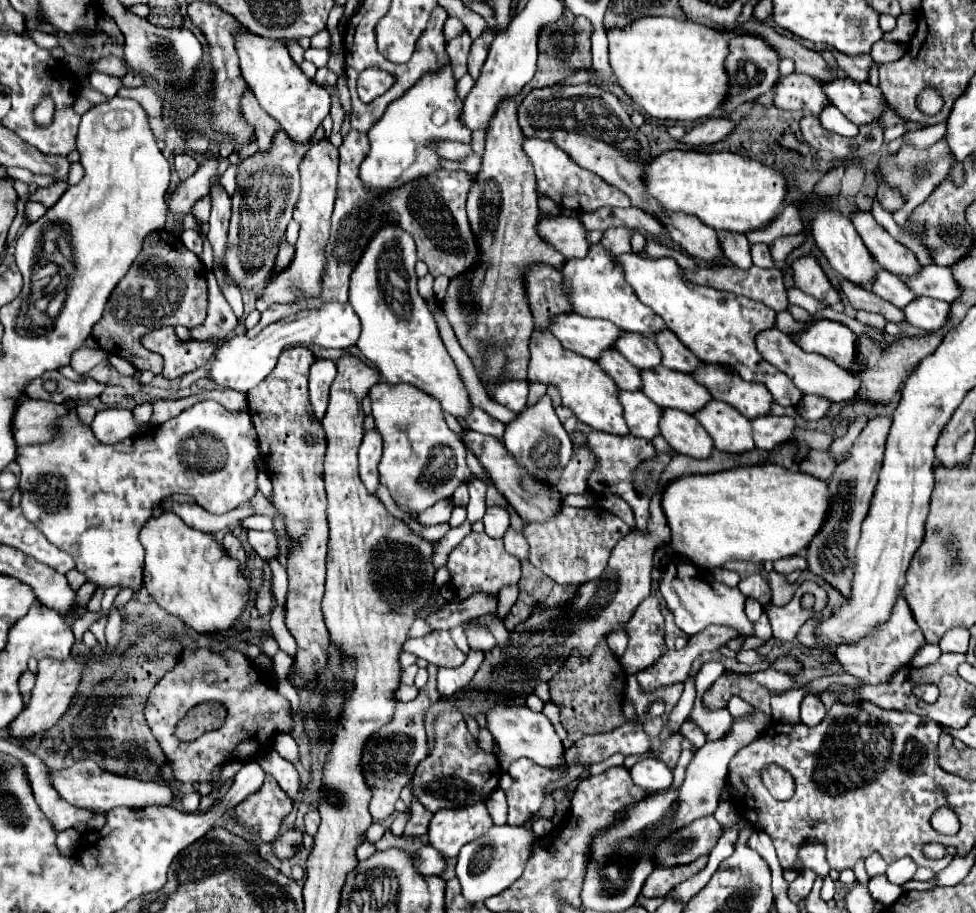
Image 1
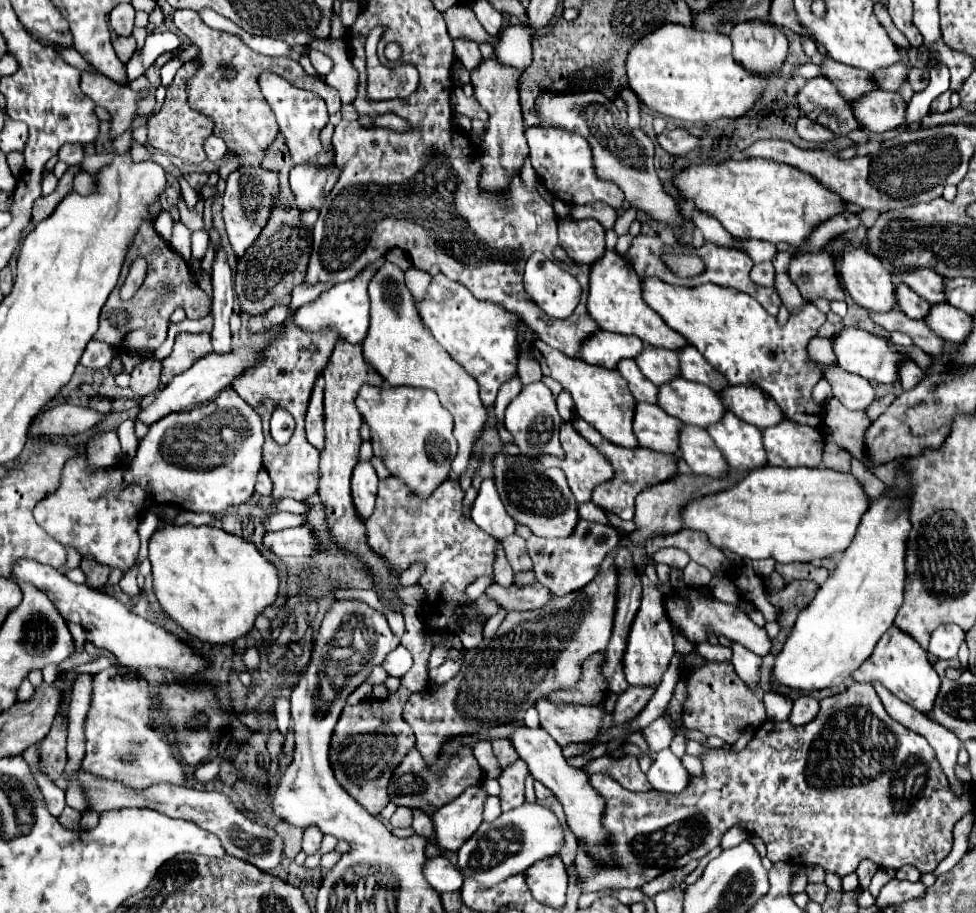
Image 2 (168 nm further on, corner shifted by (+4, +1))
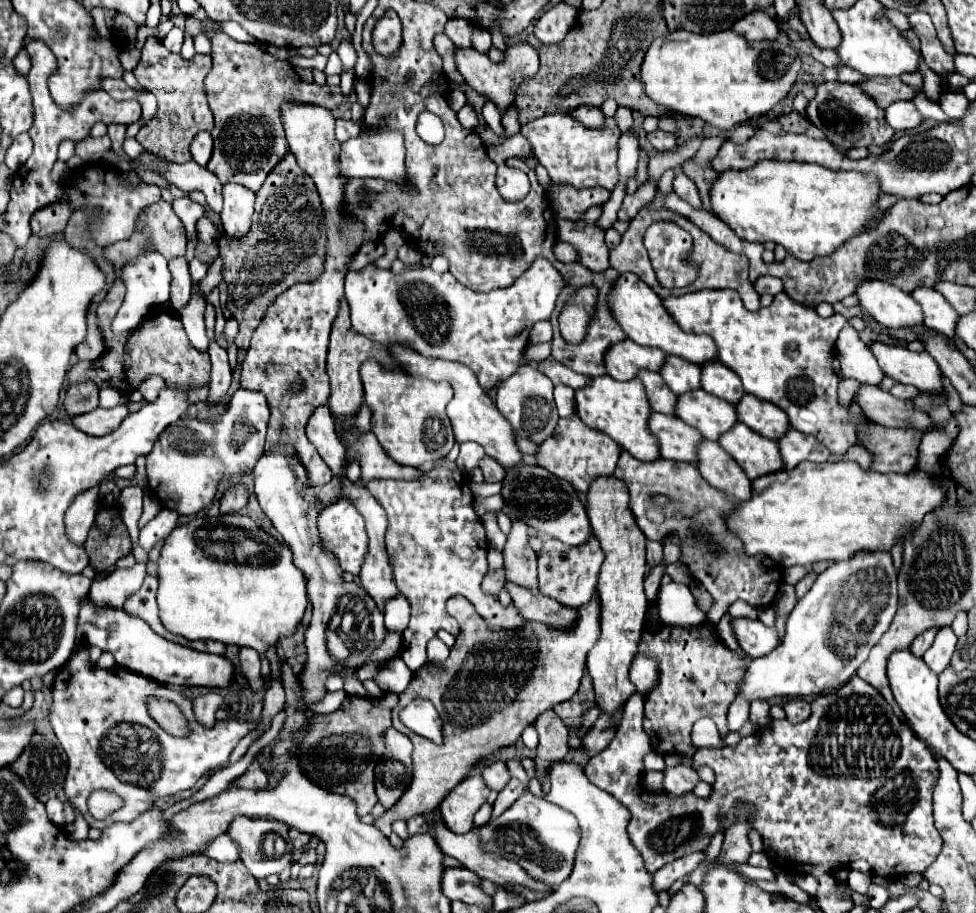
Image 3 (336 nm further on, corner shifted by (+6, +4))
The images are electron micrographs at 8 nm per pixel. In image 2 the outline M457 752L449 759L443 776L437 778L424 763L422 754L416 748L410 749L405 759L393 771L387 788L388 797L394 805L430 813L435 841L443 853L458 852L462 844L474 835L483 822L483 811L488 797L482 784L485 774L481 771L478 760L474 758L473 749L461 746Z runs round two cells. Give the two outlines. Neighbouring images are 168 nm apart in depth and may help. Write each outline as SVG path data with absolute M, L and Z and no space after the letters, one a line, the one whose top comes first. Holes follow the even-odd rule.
M461 746L458 753L449 759L448 767L443 776L437 778L436 774L424 763L422 754L416 748L410 749L402 762L393 771L392 779L388 784L387 793L390 801L397 806L408 807L410 810L423 810L428 813L436 812L445 803L458 798L468 787L481 784L485 774L474 758L473 749Z
M483 784L468 787L458 798L430 813L439 849L456 853L483 822L488 797Z

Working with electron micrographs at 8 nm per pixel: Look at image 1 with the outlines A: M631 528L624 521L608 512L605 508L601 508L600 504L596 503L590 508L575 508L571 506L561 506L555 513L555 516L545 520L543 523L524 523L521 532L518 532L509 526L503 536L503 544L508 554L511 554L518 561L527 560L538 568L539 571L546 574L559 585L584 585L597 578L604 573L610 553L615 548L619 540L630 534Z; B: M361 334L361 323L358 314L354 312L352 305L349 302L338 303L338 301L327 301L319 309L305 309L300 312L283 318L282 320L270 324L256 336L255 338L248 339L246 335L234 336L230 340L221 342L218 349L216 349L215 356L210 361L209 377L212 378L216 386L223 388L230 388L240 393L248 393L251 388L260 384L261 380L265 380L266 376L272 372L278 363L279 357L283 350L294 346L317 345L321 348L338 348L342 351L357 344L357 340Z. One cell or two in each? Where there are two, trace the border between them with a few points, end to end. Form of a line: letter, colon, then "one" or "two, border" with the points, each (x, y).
A: two, border (521, 532), (528, 545), (529, 558)
B: one

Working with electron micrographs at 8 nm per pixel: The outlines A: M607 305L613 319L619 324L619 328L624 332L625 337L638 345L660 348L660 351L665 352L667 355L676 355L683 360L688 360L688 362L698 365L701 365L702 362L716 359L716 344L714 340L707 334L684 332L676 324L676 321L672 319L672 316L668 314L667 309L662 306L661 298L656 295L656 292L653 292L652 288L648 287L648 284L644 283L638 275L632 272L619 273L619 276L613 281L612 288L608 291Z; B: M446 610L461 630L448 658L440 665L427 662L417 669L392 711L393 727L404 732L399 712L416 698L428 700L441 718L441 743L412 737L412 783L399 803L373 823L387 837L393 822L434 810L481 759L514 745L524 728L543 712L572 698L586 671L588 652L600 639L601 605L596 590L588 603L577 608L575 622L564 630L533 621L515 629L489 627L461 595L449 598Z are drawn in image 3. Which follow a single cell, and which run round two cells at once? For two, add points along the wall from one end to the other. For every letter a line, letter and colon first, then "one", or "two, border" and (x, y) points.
A: one
B: one

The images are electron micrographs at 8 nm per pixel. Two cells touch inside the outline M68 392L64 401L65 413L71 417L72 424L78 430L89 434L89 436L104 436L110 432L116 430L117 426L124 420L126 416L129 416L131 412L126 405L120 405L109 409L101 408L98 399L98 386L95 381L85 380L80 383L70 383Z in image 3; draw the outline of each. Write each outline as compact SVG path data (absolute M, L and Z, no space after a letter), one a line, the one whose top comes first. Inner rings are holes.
M85 380L70 383L64 401L65 413L69 417L92 412L99 406L98 386L95 381Z
M126 405L109 409L97 406L92 412L77 414L77 416L71 417L71 423L75 428L89 434L89 436L100 437L116 430L116 427L120 426L120 423L130 413Z

